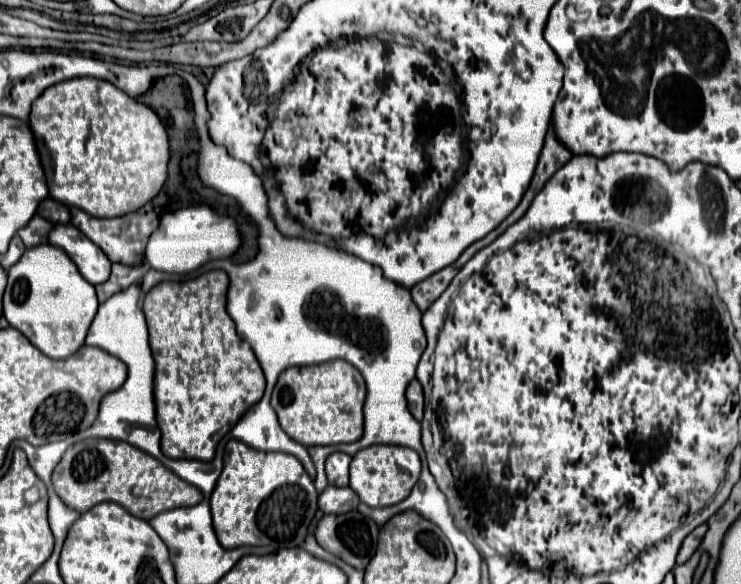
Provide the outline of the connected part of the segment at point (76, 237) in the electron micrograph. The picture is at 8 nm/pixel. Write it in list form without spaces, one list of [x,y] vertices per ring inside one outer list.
[[[57,224],[49,234],[49,242],[69,254],[69,258],[77,264],[79,272],[89,284],[97,286],[107,282],[111,274],[111,262],[107,260],[103,250],[99,250],[99,246],[95,246],[89,238],[83,238],[83,234],[79,234],[75,226]]]

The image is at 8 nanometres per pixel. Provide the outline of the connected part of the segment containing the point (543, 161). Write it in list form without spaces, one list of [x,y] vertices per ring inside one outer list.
[[[549,128],[547,136],[545,136],[543,150],[541,150],[541,156],[539,156],[539,162],[537,162],[535,176],[533,176],[533,180],[531,180],[531,186],[545,186],[545,182],[547,182],[571,156],[573,156],[573,154],[571,154],[563,144],[559,144],[559,140],[555,138],[553,128]]]

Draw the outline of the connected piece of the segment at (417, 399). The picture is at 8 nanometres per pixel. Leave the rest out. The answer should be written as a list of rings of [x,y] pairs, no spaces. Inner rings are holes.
[[[413,380],[407,386],[407,402],[409,402],[409,412],[417,420],[421,420],[423,418],[423,390],[421,390],[421,384],[417,380]]]

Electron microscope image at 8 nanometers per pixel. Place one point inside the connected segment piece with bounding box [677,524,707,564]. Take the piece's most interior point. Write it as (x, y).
(692, 542)

